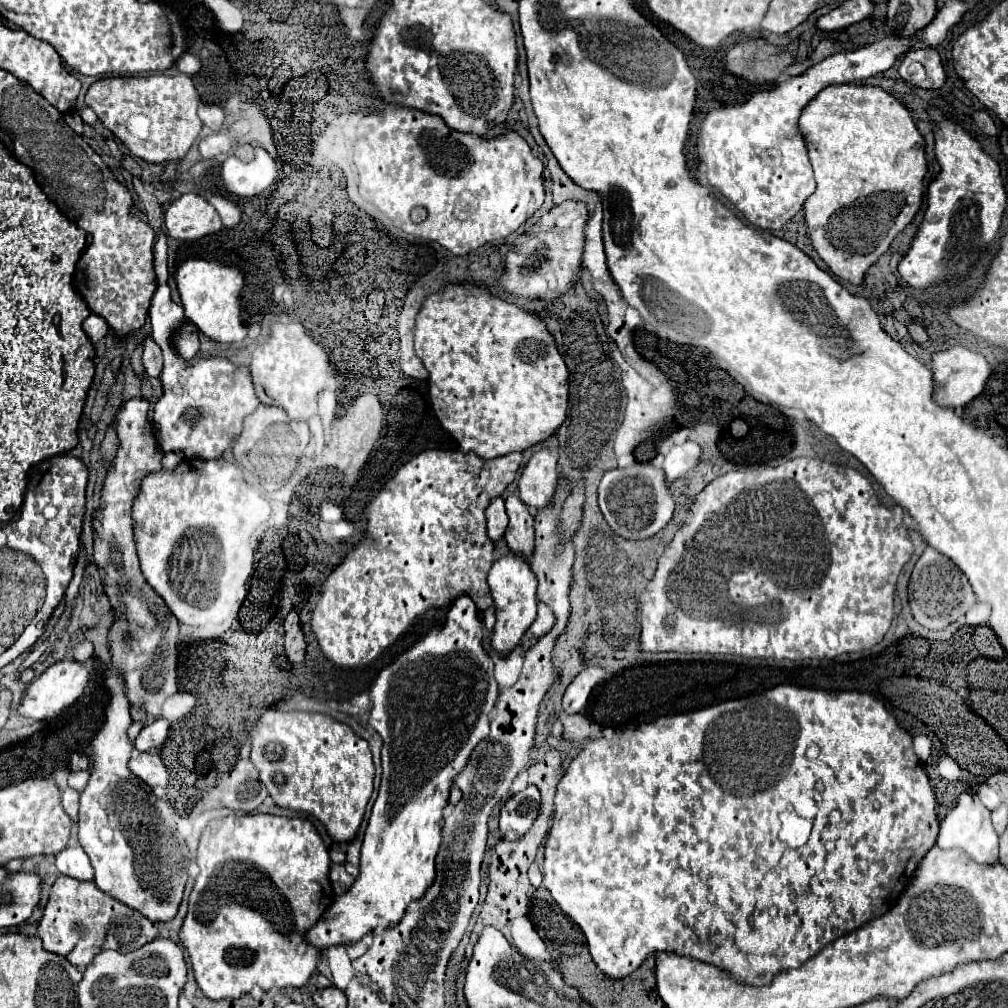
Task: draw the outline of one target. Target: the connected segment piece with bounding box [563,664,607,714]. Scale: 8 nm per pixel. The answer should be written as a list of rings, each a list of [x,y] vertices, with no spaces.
[[[593,664],[593,666],[587,666],[585,670],[581,670],[565,690],[563,710],[567,714],[581,712],[587,704],[587,698],[589,698],[593,686],[599,684],[605,678],[605,674],[607,674],[607,670],[601,664]]]

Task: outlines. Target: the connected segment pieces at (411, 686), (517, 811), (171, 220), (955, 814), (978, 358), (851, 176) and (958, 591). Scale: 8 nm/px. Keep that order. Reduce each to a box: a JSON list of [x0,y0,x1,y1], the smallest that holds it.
[[309,596,499,950],[499,786,541,840],[165,194,223,242],[937,792,997,864],[933,346,991,406],[799,84,927,285],[909,548,977,630]]

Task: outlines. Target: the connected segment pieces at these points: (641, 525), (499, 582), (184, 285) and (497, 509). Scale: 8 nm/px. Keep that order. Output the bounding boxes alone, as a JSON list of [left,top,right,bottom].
[[599,464,675,540],[487,552,537,656],[175,258,245,342],[485,498,509,540]]

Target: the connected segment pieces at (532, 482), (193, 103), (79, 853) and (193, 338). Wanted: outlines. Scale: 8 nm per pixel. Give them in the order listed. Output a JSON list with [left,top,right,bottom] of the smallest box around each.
[[519,448,557,510],[85,74,203,164],[57,846,93,880],[173,322,199,360]]

